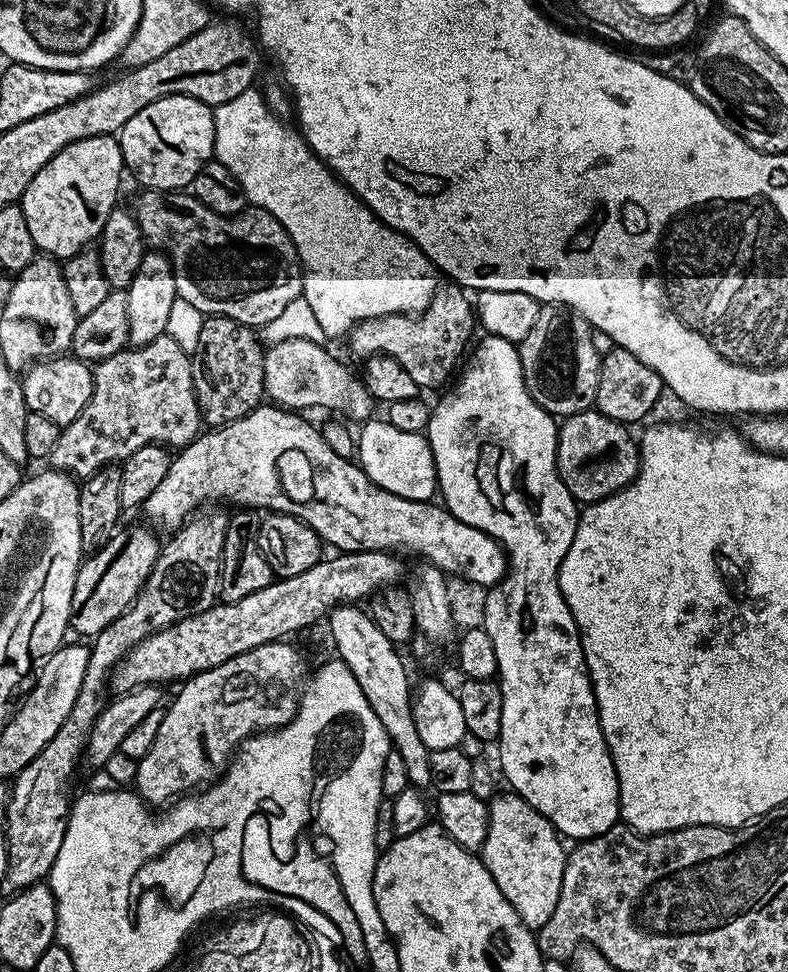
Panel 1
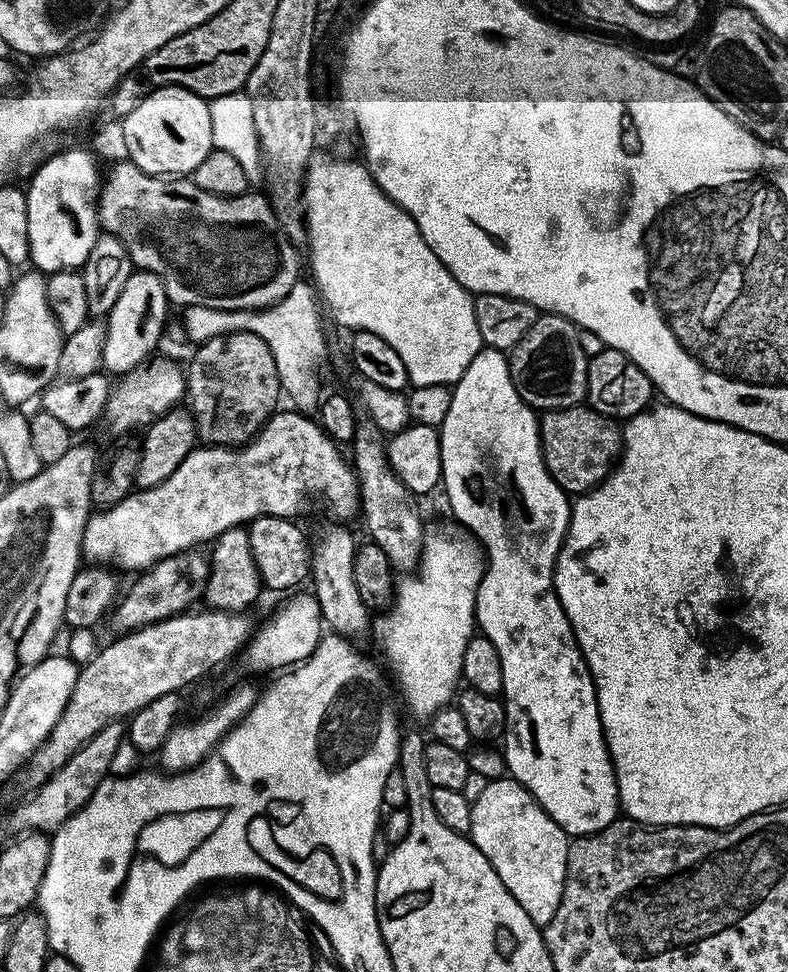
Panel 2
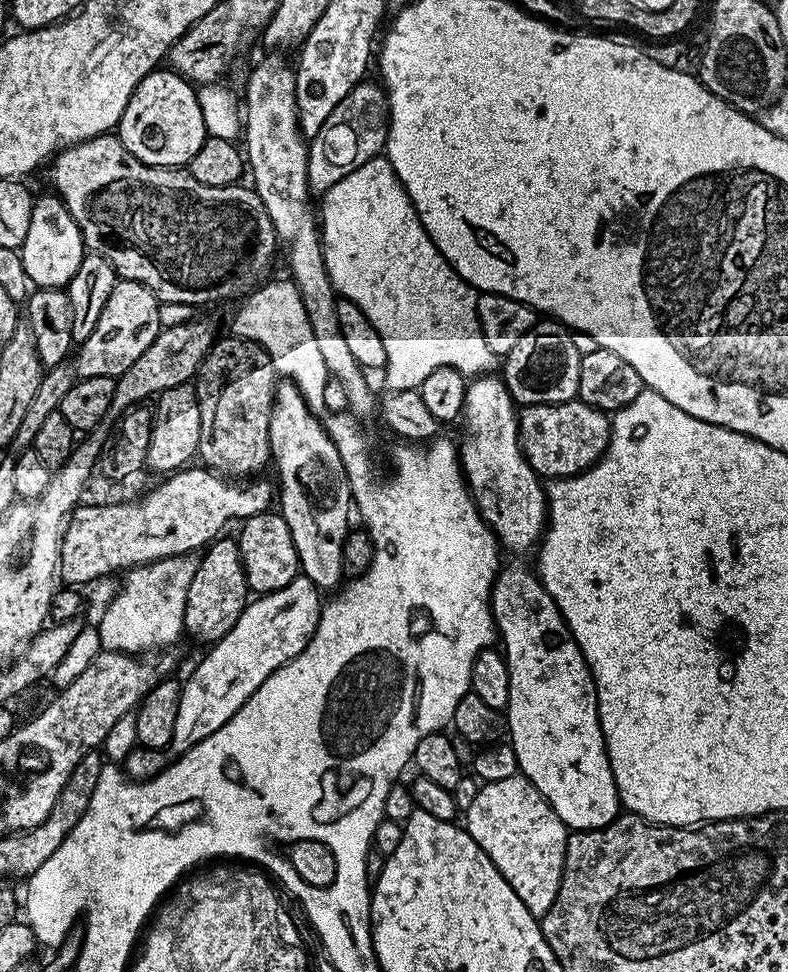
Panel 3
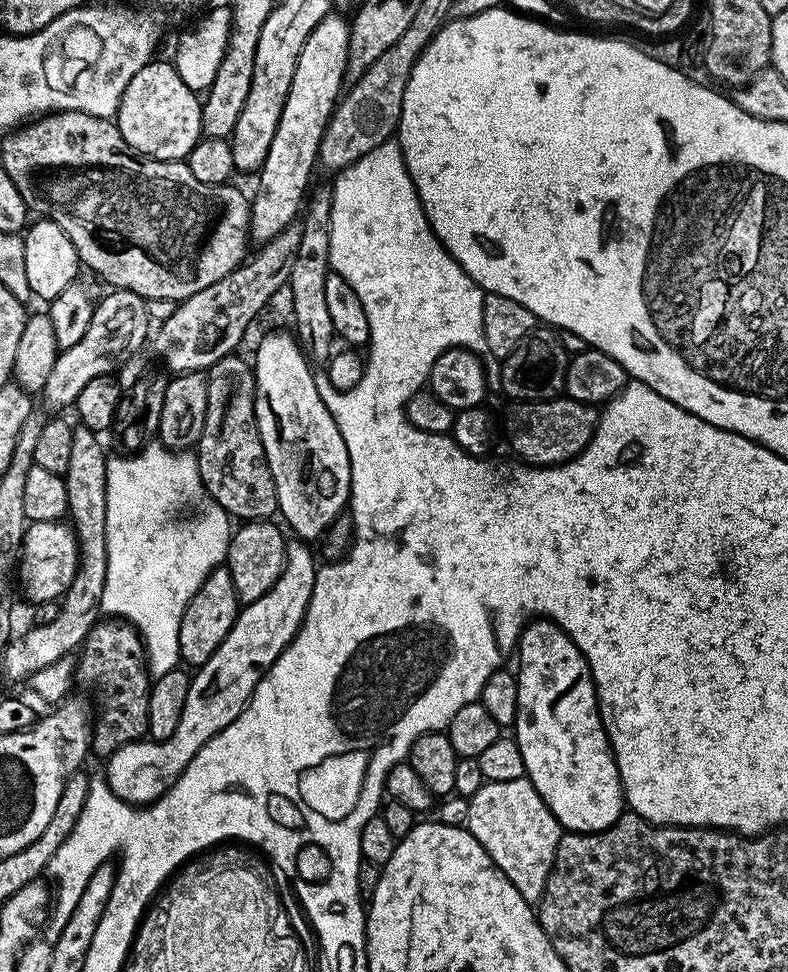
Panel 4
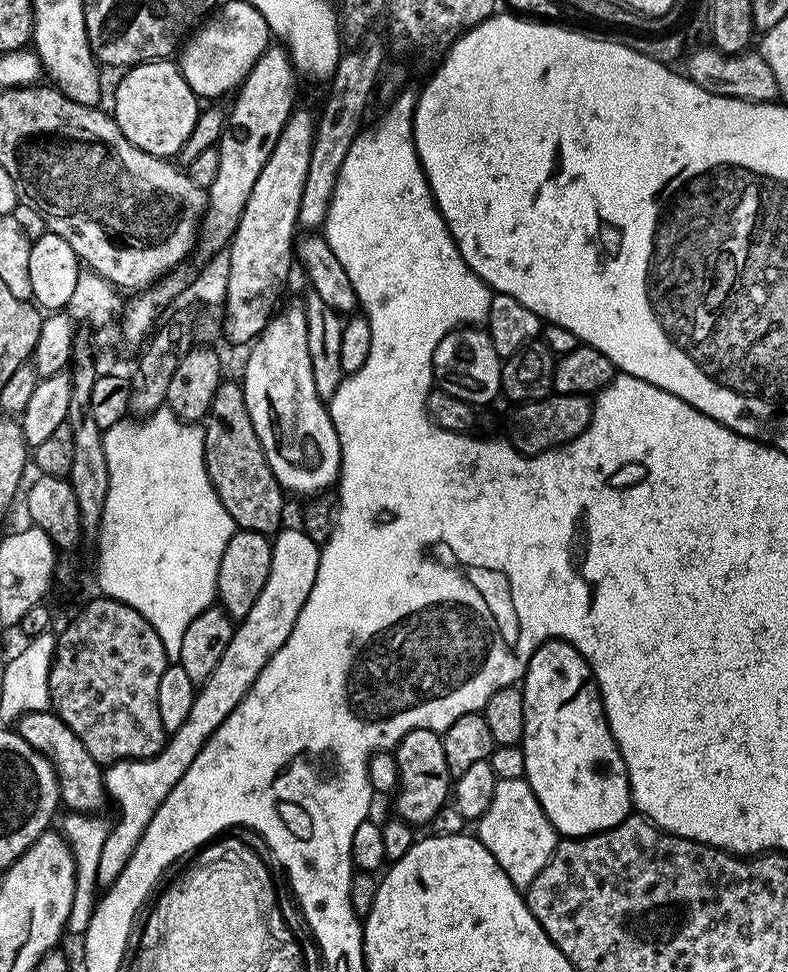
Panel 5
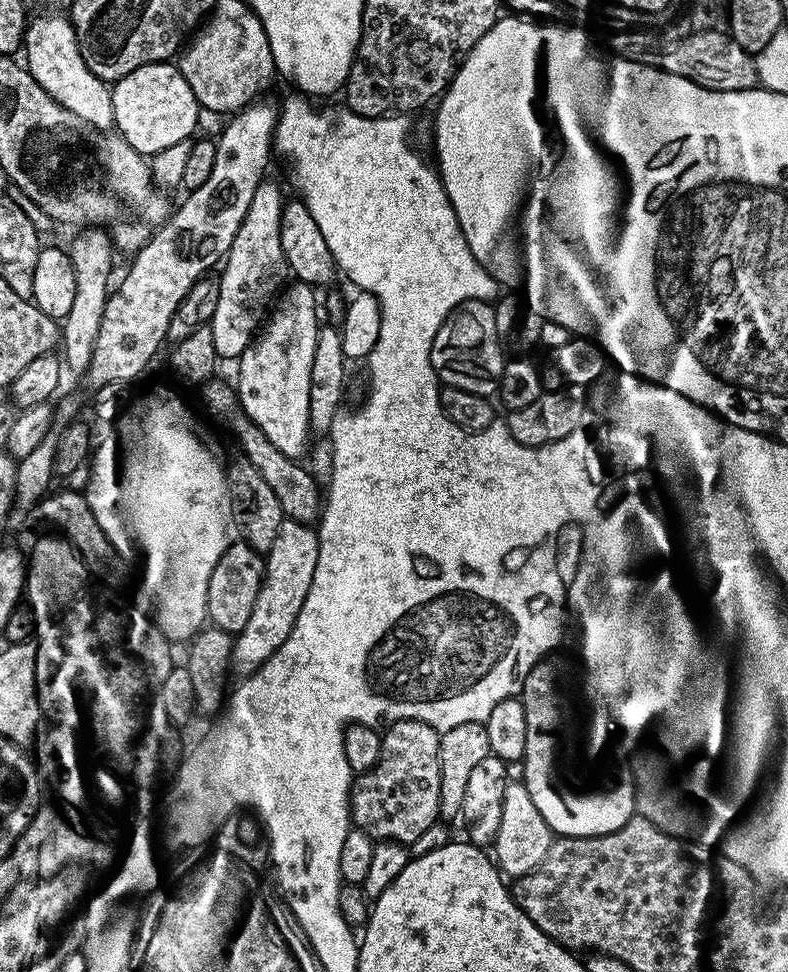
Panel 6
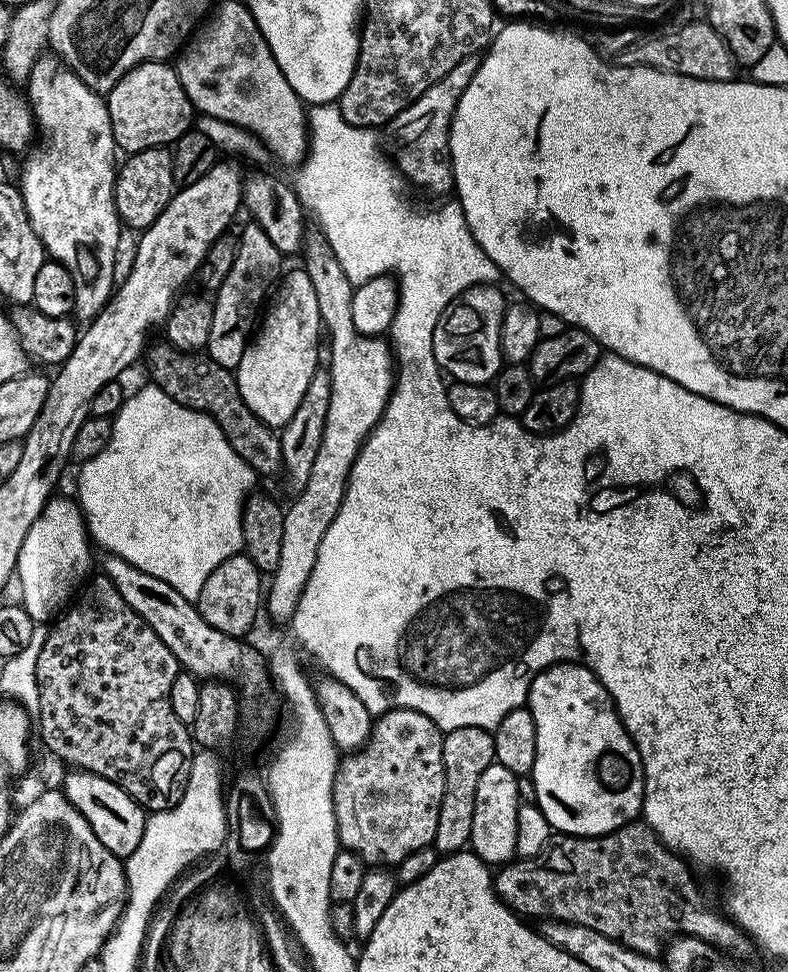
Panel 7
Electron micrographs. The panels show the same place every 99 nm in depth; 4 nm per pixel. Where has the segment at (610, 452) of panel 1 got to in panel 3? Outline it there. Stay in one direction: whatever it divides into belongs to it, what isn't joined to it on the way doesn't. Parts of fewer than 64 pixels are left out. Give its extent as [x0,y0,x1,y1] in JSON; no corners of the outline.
[516,398,612,481]

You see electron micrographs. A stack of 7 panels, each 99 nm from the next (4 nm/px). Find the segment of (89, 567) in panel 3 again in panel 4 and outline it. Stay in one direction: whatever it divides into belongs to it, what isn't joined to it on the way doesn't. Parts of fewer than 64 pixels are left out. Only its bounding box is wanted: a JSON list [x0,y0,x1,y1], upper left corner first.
[18,520,80,605]

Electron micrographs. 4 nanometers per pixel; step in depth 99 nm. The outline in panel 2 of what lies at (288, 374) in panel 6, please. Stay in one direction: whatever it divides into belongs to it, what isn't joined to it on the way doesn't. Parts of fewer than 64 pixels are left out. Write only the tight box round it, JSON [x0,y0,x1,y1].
[310,522,370,638]

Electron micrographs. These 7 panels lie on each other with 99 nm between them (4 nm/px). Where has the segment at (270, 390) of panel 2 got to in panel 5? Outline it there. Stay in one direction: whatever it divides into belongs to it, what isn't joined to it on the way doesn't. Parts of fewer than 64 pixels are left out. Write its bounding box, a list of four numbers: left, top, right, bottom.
[202,379,286,534]

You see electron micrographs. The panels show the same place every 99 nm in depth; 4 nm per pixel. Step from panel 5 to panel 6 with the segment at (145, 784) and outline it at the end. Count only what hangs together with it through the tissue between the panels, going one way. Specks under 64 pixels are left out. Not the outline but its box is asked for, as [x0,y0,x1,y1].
[231,518,320,674]

